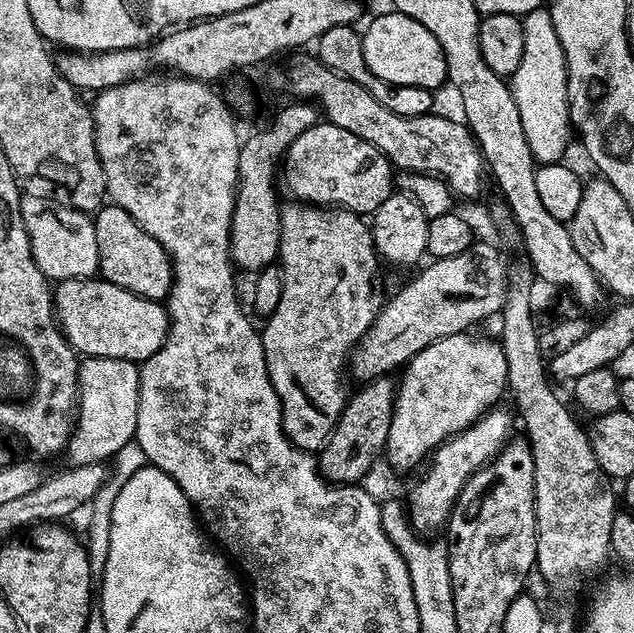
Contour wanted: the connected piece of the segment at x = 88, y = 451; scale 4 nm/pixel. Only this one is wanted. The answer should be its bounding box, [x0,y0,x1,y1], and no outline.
[65,357,140,464]

